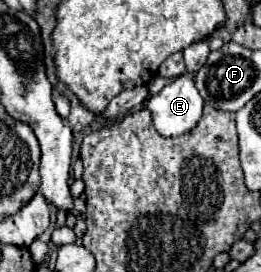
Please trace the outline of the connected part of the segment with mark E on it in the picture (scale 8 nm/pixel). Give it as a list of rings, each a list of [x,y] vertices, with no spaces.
[[[189,74],[177,76],[159,94],[151,96],[147,108],[153,116],[153,126],[161,136],[181,136],[189,132],[201,118],[203,98]]]

